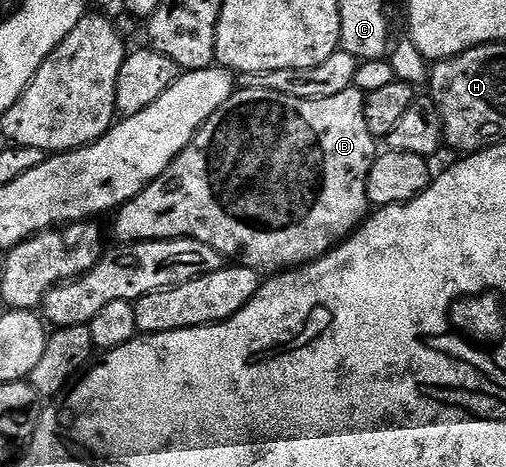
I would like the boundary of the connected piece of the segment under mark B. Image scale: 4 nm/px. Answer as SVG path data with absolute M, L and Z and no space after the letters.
M239 88L224 103L224 107L220 107L220 111L216 111L212 119L204 123L204 127L200 127L192 143L188 143L188 147L180 151L174 162L154 182L144 187L140 195L136 195L113 214L114 233L119 237L117 240L122 243L133 243L175 241L187 237L193 241L208 243L208 247L212 247L212 251L216 251L224 259L239 265L247 265L260 275L277 275L318 261L331 249L337 249L366 220L372 209L368 199L368 175L372 171L374 160L380 156L380 148L378 149L379 142L372 135L372 131L368 131L368 123L364 120L365 102L366 94L355 88L340 91L340 95L332 95L332 99L304 99L292 95L280 95L276 91L267 89Z

